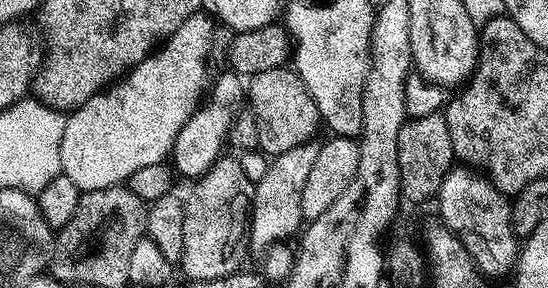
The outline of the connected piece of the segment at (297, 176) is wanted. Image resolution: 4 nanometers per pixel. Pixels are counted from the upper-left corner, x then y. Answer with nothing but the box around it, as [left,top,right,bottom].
[248,139,321,250]

